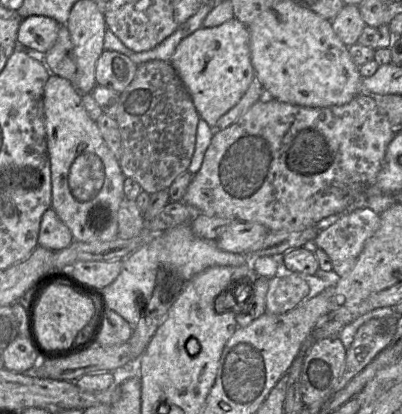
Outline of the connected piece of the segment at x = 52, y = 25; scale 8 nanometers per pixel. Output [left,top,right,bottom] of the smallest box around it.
[17,16,60,54]

